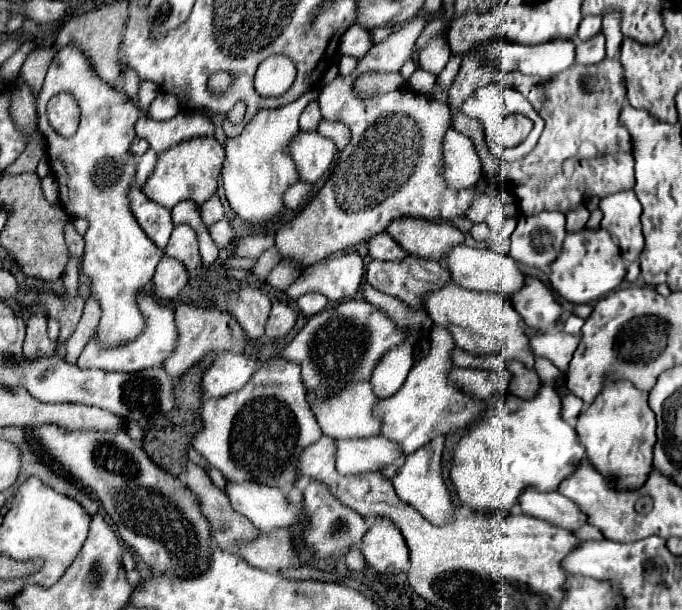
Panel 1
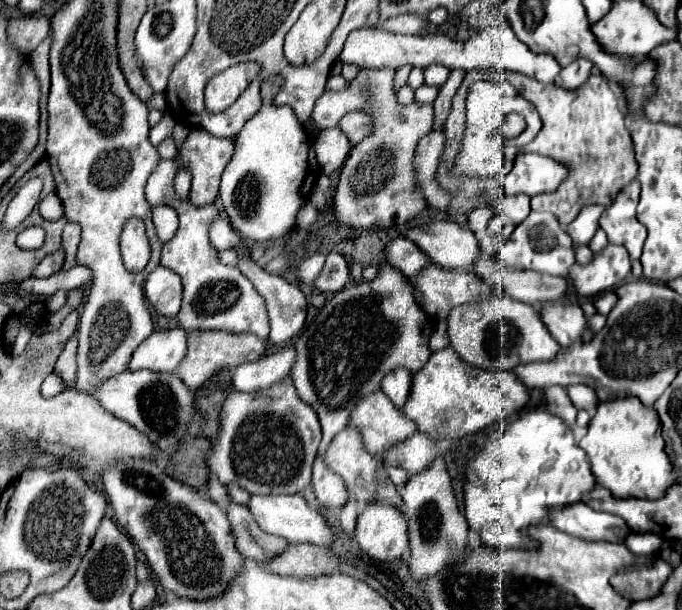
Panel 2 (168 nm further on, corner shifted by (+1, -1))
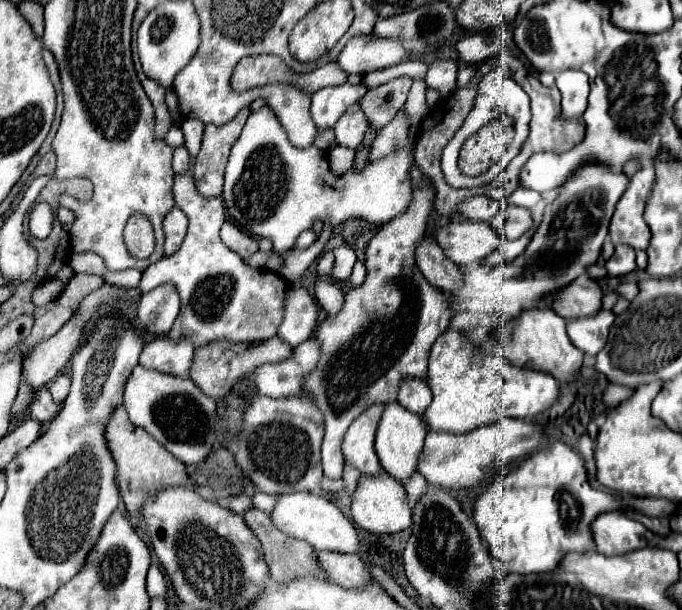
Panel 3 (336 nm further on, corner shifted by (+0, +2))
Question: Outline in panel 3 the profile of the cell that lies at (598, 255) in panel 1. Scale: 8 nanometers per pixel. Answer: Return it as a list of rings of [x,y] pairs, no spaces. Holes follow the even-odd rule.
[[[616,246],[614,256],[606,262],[606,270],[610,276],[626,276],[636,270],[636,252],[630,246]]]

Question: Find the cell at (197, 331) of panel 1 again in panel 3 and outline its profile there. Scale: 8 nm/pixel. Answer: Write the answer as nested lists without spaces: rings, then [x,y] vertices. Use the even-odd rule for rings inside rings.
[[[278,336],[264,340],[264,342],[258,342],[258,344],[232,344],[228,340],[218,340],[218,342],[210,342],[206,346],[196,348],[190,378],[192,378],[192,382],[196,382],[196,386],[200,386],[200,390],[204,390],[204,394],[220,400],[230,394],[232,386],[238,380],[242,380],[246,374],[252,374],[258,366],[270,364],[270,362],[272,364],[282,362],[290,356],[292,356],[292,346],[288,346]]]

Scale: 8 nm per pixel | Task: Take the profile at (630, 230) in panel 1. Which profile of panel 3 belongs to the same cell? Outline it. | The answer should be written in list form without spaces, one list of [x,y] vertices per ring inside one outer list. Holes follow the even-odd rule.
[[[642,164],[642,168],[632,176],[626,192],[616,204],[616,212],[610,222],[610,240],[614,246],[628,244],[634,250],[646,250],[650,242],[650,228],[642,214],[650,192],[654,188],[656,174],[654,164]]]

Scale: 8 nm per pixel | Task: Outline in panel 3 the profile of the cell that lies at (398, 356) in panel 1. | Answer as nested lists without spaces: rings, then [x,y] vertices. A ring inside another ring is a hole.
[[[404,380],[400,384],[400,394],[398,394],[398,404],[402,404],[406,410],[414,414],[424,414],[424,410],[432,402],[432,390],[424,380]]]

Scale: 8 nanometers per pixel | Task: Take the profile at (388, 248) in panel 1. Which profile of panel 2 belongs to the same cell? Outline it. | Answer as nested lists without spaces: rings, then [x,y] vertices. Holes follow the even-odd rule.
[[[397,237],[387,243],[385,261],[407,277],[413,277],[429,263],[429,259],[415,247],[415,243],[411,243],[405,237]]]

